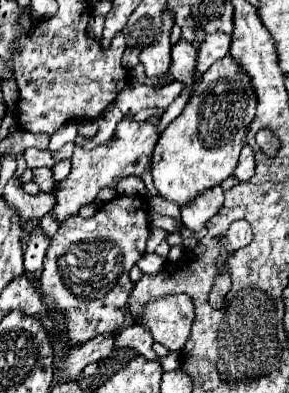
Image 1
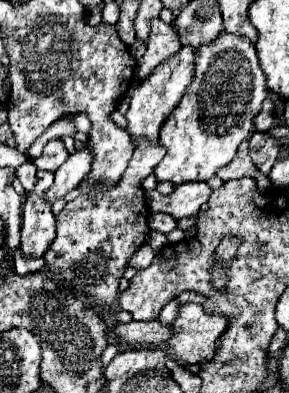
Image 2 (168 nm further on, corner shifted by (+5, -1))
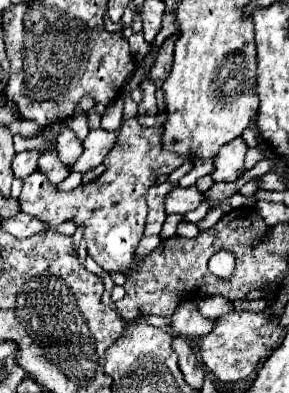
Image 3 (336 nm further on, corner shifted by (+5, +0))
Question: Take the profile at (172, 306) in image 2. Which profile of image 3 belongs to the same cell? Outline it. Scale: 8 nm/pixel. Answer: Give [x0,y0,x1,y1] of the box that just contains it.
[197,295,234,318]

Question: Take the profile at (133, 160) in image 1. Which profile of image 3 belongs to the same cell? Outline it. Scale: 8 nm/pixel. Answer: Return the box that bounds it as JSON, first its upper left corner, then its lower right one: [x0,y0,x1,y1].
[150,37,174,109]

